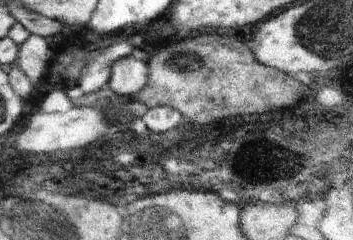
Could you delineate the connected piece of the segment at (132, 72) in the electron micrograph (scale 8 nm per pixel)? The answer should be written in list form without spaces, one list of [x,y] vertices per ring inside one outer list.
[[[131,54],[113,64],[108,85],[115,94],[132,99],[147,81],[148,64]]]

